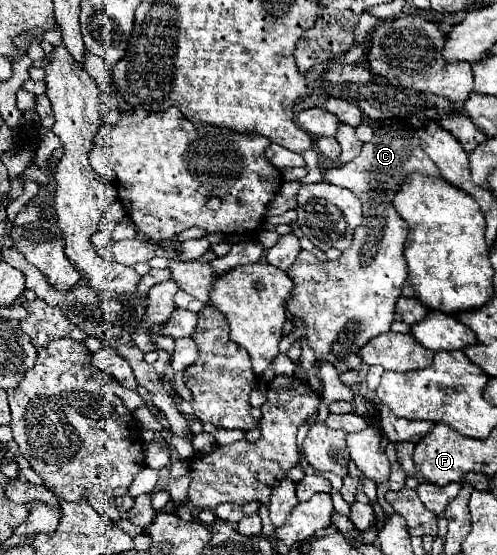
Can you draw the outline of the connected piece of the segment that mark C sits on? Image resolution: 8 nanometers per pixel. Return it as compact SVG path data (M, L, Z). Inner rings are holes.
M402 122L380 124L374 138L364 144L362 152L348 164L332 168L324 180L352 190L364 208L364 222L354 230L350 248L342 252L338 260L318 260L312 252L300 250L294 264L286 270L294 282L284 308L300 318L308 328L308 344L318 362L332 364L338 374L348 370L362 370L358 350L376 334L390 332L394 320L394 306L402 294L408 278L404 260L404 242L408 226L398 218L392 206L398 186L412 172L426 172L440 176L440 170L426 158L426 152L418 146L416 130Z

